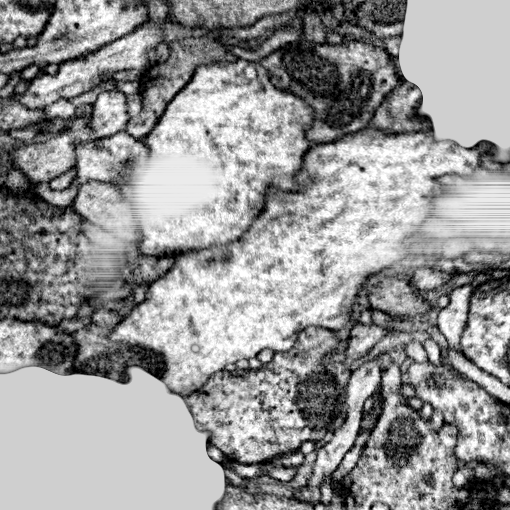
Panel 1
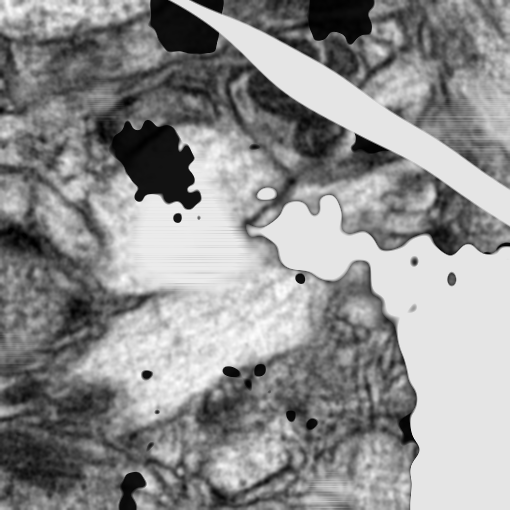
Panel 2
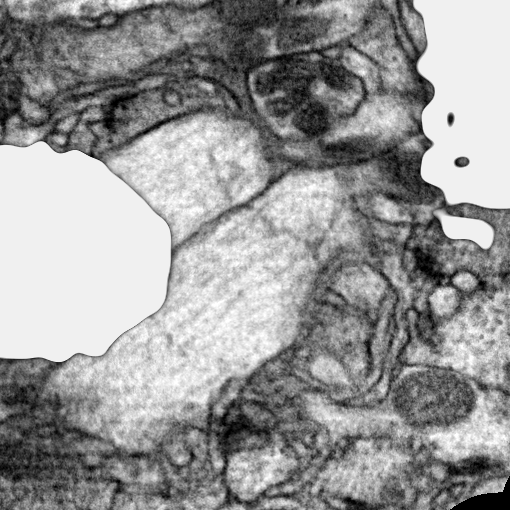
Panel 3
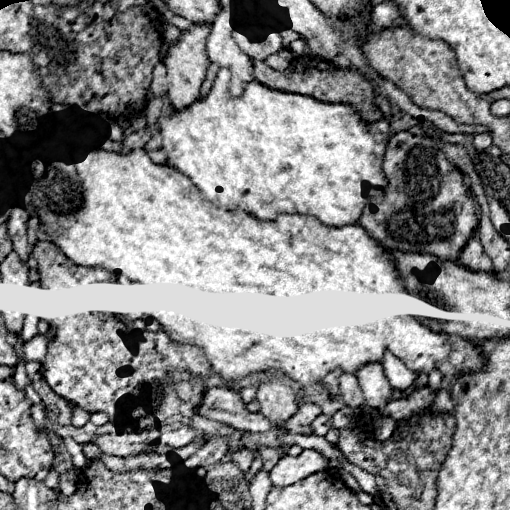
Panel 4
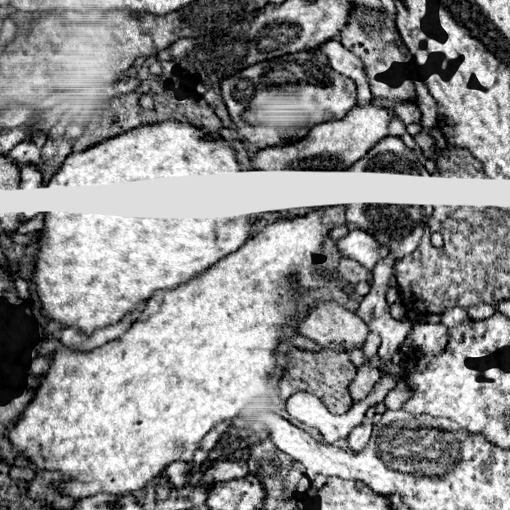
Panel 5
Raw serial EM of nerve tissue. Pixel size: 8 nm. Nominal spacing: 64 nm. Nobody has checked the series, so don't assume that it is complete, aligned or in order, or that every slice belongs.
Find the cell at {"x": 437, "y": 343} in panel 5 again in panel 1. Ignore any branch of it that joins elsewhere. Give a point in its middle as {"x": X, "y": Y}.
{"x": 453, "y": 319}

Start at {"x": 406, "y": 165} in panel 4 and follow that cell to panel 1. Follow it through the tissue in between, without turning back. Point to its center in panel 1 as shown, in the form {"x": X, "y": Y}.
{"x": 344, "y": 83}

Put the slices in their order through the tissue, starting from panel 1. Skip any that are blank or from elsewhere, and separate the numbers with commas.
1, 4, 2, 3, 5

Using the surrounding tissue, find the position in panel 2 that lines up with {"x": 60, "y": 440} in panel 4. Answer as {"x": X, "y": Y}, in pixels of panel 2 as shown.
{"x": 296, "y": 504}

